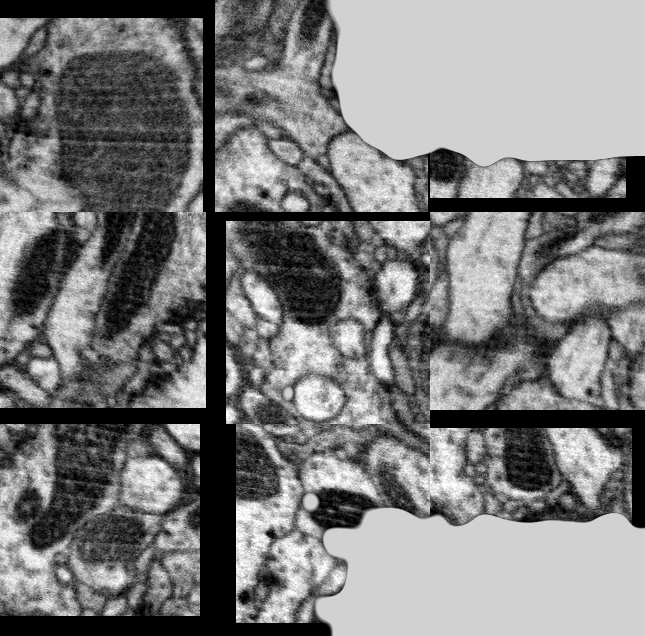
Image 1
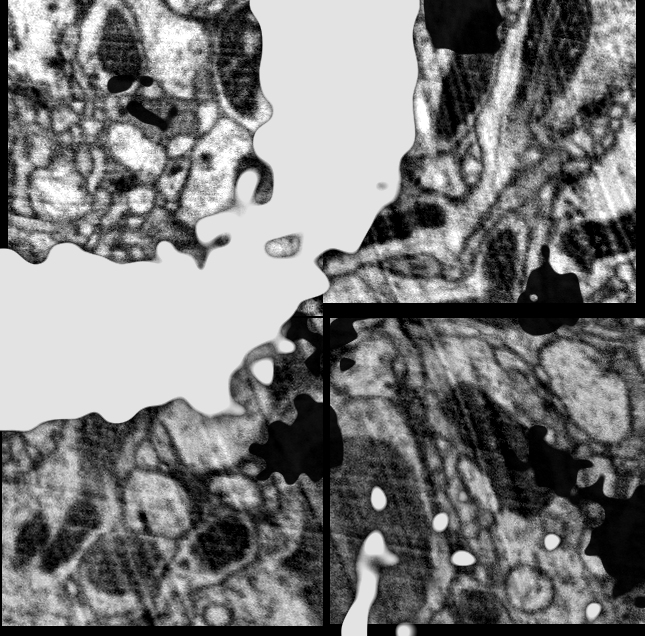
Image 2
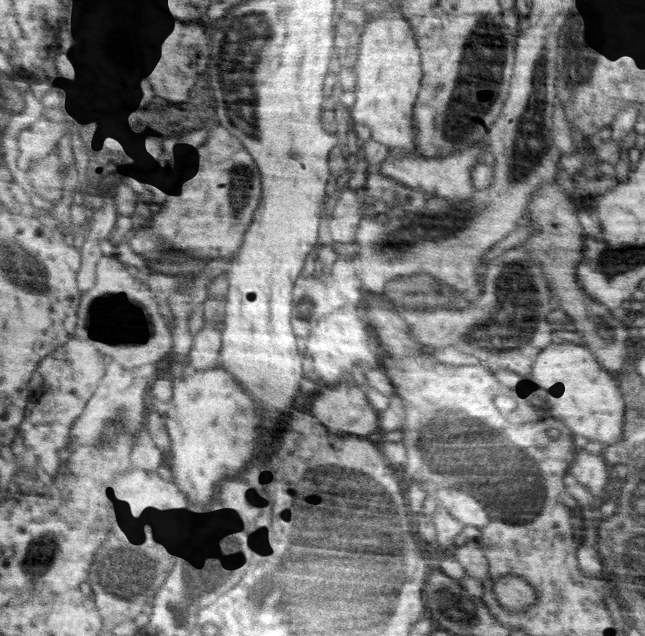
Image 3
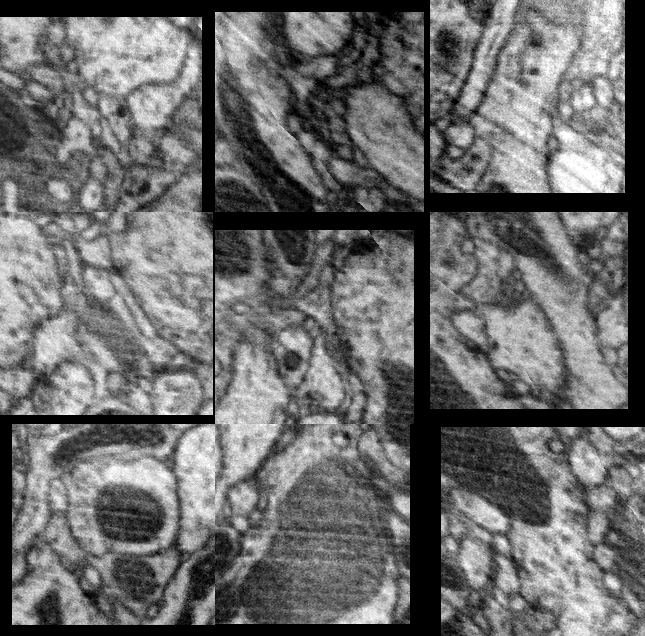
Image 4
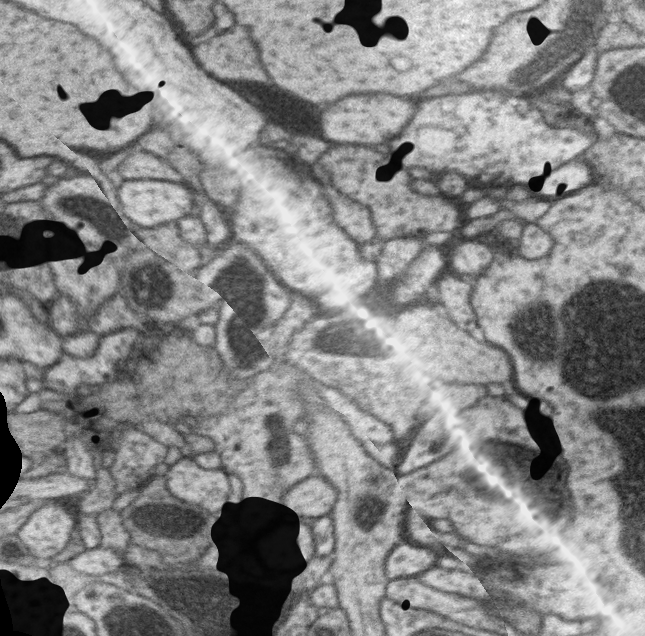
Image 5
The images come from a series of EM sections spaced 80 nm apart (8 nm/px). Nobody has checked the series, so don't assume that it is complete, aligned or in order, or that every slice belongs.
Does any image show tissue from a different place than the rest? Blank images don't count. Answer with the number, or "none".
5

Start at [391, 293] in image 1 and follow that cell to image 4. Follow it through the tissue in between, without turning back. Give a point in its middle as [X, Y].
[588, 464]

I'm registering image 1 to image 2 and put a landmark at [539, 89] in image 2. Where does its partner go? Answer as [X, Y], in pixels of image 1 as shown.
[116, 298]

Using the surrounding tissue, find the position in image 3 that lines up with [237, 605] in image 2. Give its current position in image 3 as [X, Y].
[225, 624]

